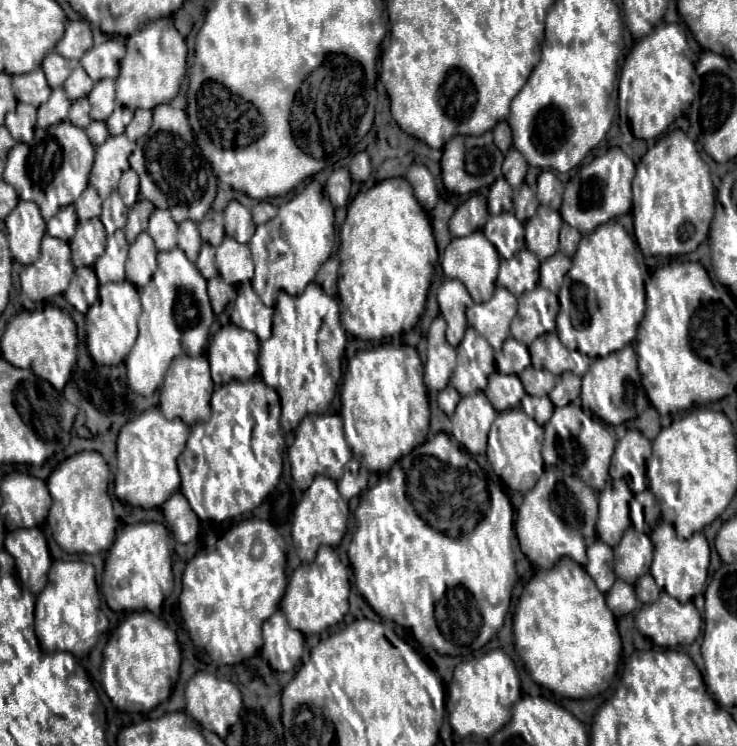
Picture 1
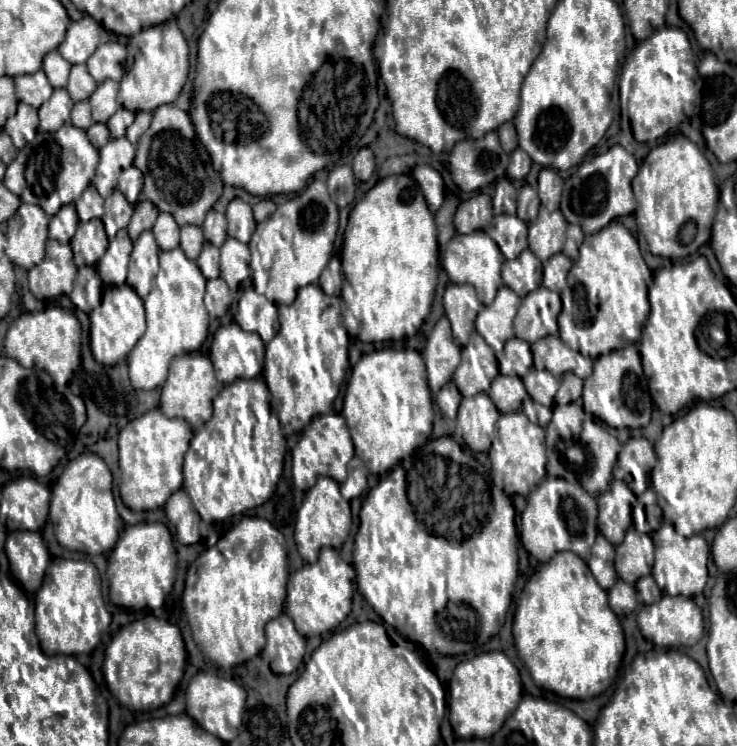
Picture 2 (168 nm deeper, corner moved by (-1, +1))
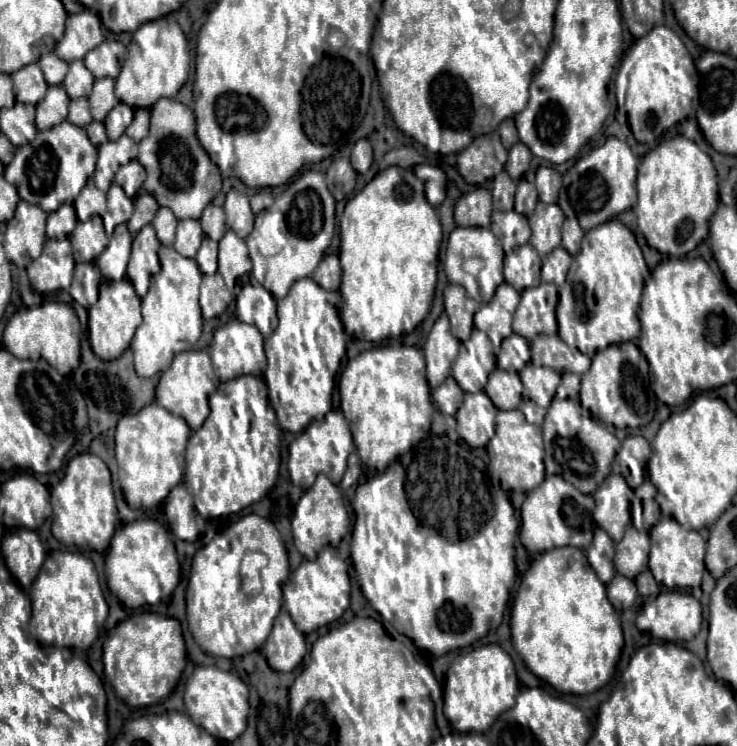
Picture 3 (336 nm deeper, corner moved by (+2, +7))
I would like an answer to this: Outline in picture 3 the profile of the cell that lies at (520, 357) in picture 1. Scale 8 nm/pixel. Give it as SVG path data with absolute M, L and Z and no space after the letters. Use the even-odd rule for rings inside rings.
M513 332L501 344L500 352L497 355L497 368L518 372L529 362L530 358L529 342L523 336Z

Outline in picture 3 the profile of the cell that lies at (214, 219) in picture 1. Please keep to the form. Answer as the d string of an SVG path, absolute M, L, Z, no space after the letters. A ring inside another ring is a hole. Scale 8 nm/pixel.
M209 204L209 206L203 210L201 226L203 226L203 232L205 232L211 240L219 240L219 238L225 234L225 230L227 230L227 228L225 228L225 212L223 212L223 208Z

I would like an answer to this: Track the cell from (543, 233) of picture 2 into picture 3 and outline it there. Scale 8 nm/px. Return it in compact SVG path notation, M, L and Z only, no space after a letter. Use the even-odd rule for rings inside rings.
M539 202L533 216L529 218L531 226L531 240L529 244L541 254L549 254L553 248L561 244L561 224L565 216L557 204L543 204Z

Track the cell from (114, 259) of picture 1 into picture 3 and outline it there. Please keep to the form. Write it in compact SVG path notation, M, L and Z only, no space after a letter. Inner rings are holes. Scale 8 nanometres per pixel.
M119 224L111 236L109 246L101 252L101 256L95 260L101 274L109 280L123 280L127 270L127 260L131 254L133 238L125 224Z

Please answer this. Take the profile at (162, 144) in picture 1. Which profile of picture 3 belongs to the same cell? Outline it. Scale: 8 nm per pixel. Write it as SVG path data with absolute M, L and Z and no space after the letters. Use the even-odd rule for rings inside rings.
M163 98L151 108L151 130L149 136L139 142L137 160L147 170L145 190L155 196L159 206L171 208L177 220L197 220L203 208L211 204L221 190L219 168L211 162L195 136L195 116L189 106L177 100Z

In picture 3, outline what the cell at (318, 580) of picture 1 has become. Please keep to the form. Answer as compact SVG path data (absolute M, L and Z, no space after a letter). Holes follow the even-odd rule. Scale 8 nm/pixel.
M333 546L323 548L317 560L301 562L301 566L291 574L289 582L283 586L285 608L289 610L295 626L303 634L313 632L341 618L343 612L349 608L349 592L351 592L351 582L347 572L347 562L337 554Z

